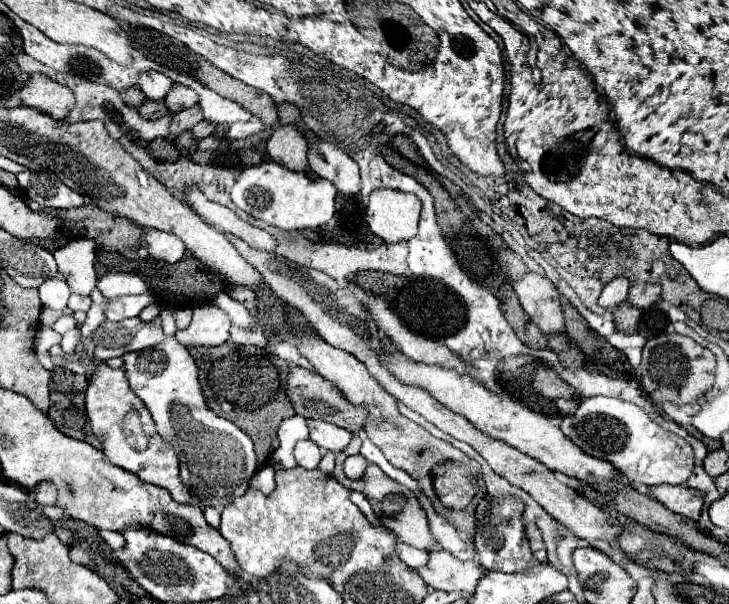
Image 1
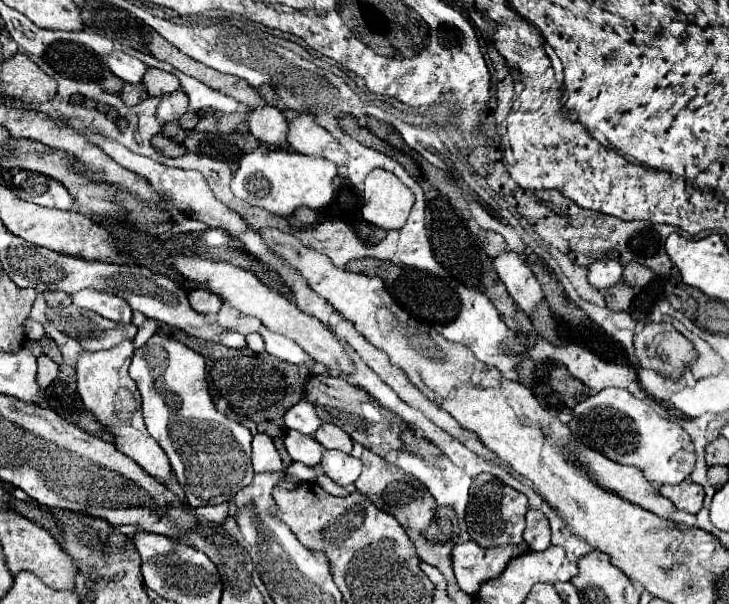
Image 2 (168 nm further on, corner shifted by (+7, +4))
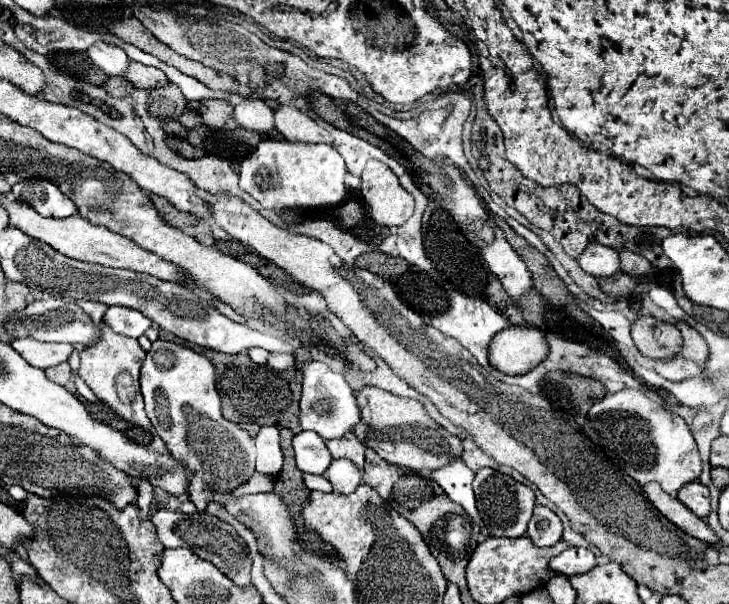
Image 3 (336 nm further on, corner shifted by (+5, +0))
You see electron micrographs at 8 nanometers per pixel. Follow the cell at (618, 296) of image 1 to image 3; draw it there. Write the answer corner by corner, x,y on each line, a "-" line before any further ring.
589,244
579,258
579,266
593,278
607,278
619,272
619,254
613,248
601,244

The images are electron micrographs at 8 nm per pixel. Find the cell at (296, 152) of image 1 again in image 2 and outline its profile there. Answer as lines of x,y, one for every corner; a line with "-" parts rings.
261,104
249,110
247,124
249,124
249,132
261,142
267,142
273,148
287,148
287,136
285,136
287,120
279,108

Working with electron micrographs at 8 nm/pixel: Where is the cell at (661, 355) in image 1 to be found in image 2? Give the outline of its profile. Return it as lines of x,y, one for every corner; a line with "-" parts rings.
667,322
647,324
635,334
635,352
643,368
657,370
671,378
681,376
683,368
691,366
697,356
693,344

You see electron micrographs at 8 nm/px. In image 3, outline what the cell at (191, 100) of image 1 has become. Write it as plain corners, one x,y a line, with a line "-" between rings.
131,62
129,70
125,72
125,78
129,82
133,82
135,88
143,88
143,90
163,88
169,82
169,78
161,70
151,68
151,66
143,66
143,64
137,64
137,62

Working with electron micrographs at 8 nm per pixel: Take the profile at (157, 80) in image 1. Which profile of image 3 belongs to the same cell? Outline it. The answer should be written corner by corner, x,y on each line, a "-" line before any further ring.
103,42
93,44
87,50
87,54
107,76
123,76
123,72
127,70
127,64
131,64
127,54
119,46
107,46

